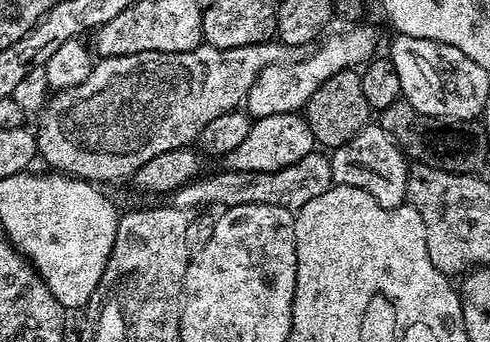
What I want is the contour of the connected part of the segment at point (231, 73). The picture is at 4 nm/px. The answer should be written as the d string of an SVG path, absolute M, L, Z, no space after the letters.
M201 43L196 49L186 51L185 53L170 54L162 51L141 51L137 54L101 57L93 64L88 78L84 79L82 83L78 83L77 86L71 86L68 89L57 92L39 114L40 126L35 126L34 129L36 134L36 152L39 160L41 162L44 160L48 164L45 166L57 174L67 174L69 177L80 178L88 182L120 181L123 177L124 180L130 179L144 163L150 163L150 159L154 159L156 155L166 155L166 151L174 151L175 149L191 146L199 138L200 132L210 123L214 123L214 119L218 119L218 115L233 112L239 106L236 104L239 101L241 104L247 98L254 79L258 79L261 71L266 67L285 60L283 58L284 52L286 52L285 46L280 43L265 43L263 45L251 45L250 47L234 47L233 49L215 49L213 45Z

